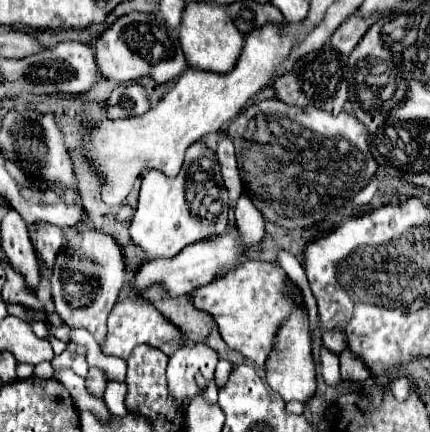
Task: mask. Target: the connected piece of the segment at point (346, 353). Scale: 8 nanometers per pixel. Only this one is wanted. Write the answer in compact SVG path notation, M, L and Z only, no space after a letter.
M345 348L339 356L341 362L341 376L343 380L351 380L351 382L363 382L371 376L371 370L367 370L367 364L357 356L351 354L349 348Z

